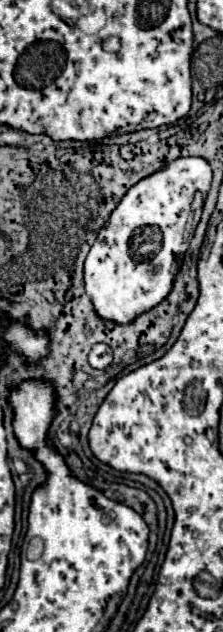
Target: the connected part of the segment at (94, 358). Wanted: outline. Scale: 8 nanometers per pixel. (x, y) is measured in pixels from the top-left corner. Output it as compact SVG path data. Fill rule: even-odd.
M96 344L88 355L88 362L96 370L104 370L112 362L112 350L106 344Z

